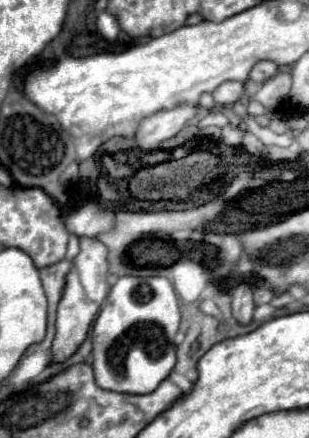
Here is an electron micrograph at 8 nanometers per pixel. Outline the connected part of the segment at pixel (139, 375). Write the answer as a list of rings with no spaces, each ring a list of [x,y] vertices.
[[[121,276],[109,290],[93,326],[91,366],[99,388],[121,394],[151,394],[175,366],[173,338],[179,320],[177,294],[167,278]]]

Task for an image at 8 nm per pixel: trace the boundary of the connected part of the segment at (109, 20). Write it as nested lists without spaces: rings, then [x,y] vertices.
[[[101,12],[101,14],[99,14],[99,18],[97,18],[97,28],[99,28],[99,34],[101,34],[105,40],[109,40],[109,42],[117,40],[117,36],[119,36],[119,32],[121,32],[117,20],[115,20],[111,14],[107,14],[107,12]]]

